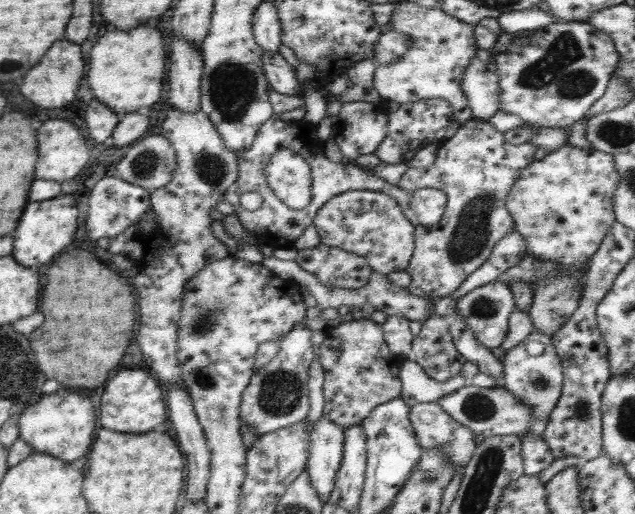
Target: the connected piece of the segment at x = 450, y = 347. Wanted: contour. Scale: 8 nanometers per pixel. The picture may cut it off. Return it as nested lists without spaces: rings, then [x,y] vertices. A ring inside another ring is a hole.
[[[431,315],[422,322],[418,335],[411,341],[410,357],[438,382],[446,382],[462,369],[467,359],[455,348],[449,319]]]

